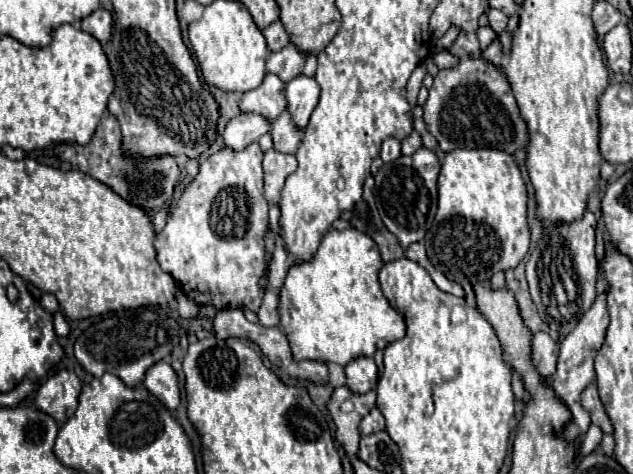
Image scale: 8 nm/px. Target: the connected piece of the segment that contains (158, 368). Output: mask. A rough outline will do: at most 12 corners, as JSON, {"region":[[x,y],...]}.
{"region":[[168,361],[146,371],[144,385],[170,411],[180,405],[178,375]]}

